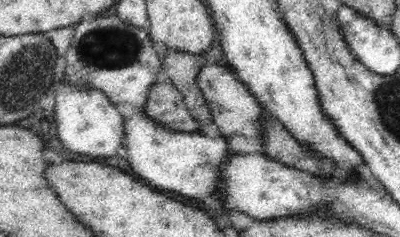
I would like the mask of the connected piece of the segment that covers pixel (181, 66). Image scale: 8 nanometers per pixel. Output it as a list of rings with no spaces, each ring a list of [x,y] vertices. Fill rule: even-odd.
[[[166,47],[163,65],[153,82],[154,85],[168,82],[176,86],[192,118],[201,124],[213,122],[207,102],[204,101],[202,91],[197,85],[198,70],[206,64],[204,56],[204,53],[188,54]]]

